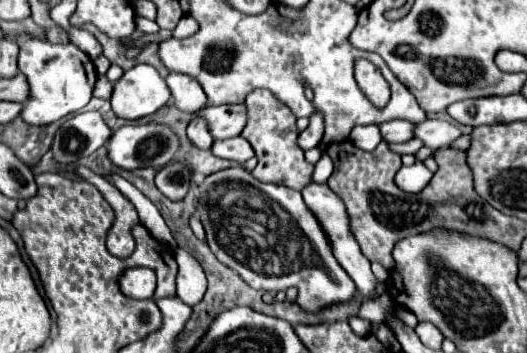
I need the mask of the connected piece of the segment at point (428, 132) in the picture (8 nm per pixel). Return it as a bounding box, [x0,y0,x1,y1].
[415,120,461,148]

